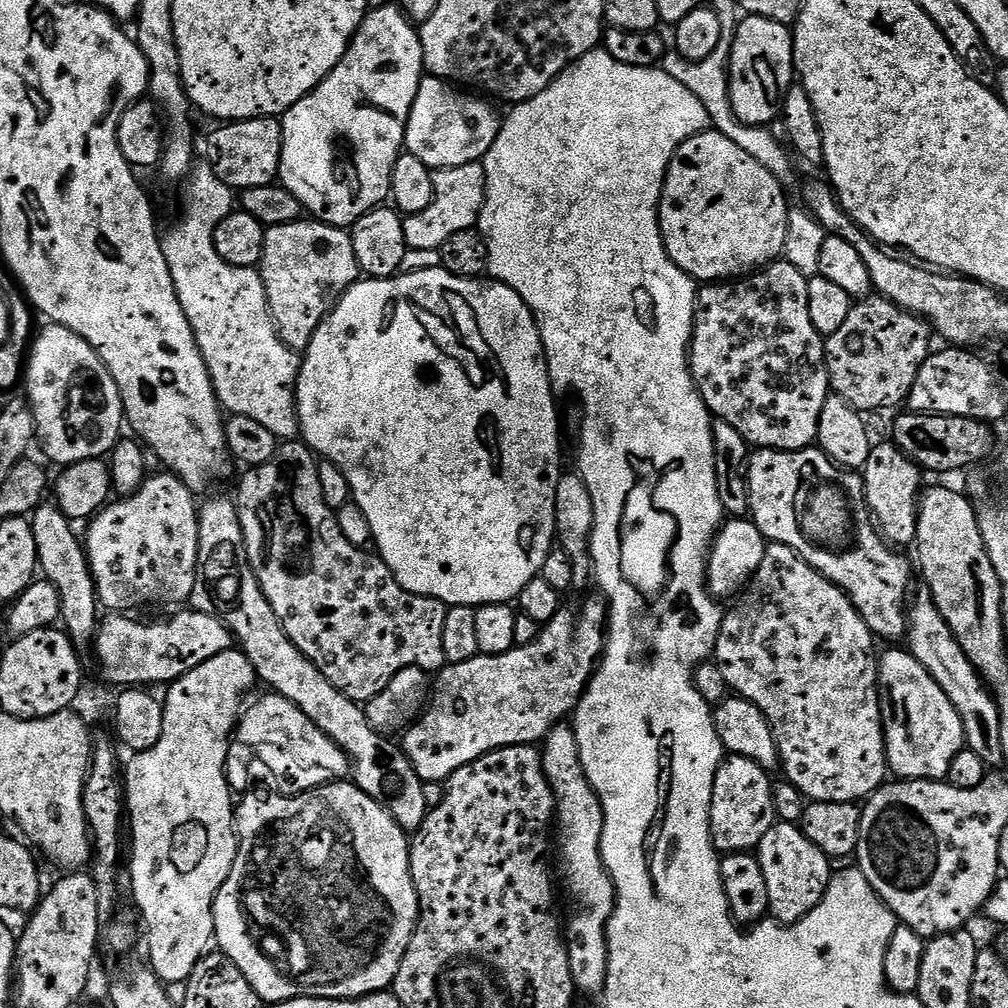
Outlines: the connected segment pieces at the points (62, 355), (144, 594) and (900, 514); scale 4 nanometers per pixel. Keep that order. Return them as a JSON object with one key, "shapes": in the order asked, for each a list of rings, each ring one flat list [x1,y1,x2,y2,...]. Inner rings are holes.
{"shapes":[[[48,322,43,326,45,328,41,332,39,329,35,333,26,357,26,399,32,405,38,448,41,448,54,463,60,464,59,466,107,457,112,447,122,438,120,427,125,427,126,424,124,403,118,386,110,370,106,370,102,358,98,358,98,354,90,346,90,342,78,338,74,330,61,324]],[[160,470,157,476,149,475,133,496,115,502,101,508,87,525,88,567,96,584,97,601,116,614,128,614,131,608,147,604,191,601,200,566,200,514,192,489,171,472]],[[876,442,870,450,870,458,866,458,866,466,862,470,862,475,868,511,880,535,893,546,915,545,922,495,921,468,897,444]]]}

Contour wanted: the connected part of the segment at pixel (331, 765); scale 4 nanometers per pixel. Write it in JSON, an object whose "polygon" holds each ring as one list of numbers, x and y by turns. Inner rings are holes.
{"polygon":[[275,694,267,695,241,715,238,721,238,740,240,736,241,742,249,744,248,748,252,750,257,750,268,742,278,746,288,744,287,748,291,748,291,753,295,756,304,756,308,764,320,764,320,768,324,768,324,776,333,776,336,782,347,781,350,776,347,754,323,730,314,726,314,722,310,722,310,718,306,718,306,714,302,714,294,702]]}

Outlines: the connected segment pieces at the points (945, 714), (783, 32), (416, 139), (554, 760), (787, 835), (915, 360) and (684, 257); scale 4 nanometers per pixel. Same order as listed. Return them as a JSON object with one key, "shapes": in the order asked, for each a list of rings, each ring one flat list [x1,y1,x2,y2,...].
{"shapes":[[[892,646,889,648,892,649,885,656,881,655,878,660,878,687,880,689,880,717,884,719,884,749,888,751,888,767,891,775,902,780,943,781,950,770,950,762,954,762,954,758,959,752,965,751,966,748,964,731,962,730,962,718,958,718,958,710,954,710,950,698,946,698,946,694,942,694,942,686,938,686,938,682,934,682,934,678,930,678,930,674,922,666,922,662,914,659,911,652,903,647]],[[745,15,743,19,732,40,732,53,726,56,730,102,743,124,768,126,781,115,784,96,794,84,792,32,789,25,770,18]],[[425,75,418,86,418,94,414,98,414,106,410,110,408,128,404,131,404,143,407,151,414,158,422,158,426,167,433,170,466,166,483,161,484,155,494,146,494,138,498,138,498,130,502,123,501,113,496,113,487,99,473,94,468,90,461,90,457,85,439,80,437,76]],[[560,723,542,741,542,751,540,753,540,761,544,764,544,773,552,787,552,793,556,799,556,818,554,821,554,848,558,853,560,851,560,868,558,864,558,876,564,879,564,888,568,891,568,896,572,899,572,917,566,920,566,943,568,946,568,961,570,962,570,974,574,978,577,989,581,993,593,992,599,993,603,989,606,978,608,977,608,923,612,917,612,911,616,909,616,887,612,881,612,875,606,870,604,859,602,858,602,850,600,843,602,842,602,826,604,825,604,807,600,804,600,796,590,786,590,782,586,778,586,774,582,770,582,758,578,754,578,742,576,741,576,733,567,723]],[[773,824,762,842,755,848,754,854,760,860,762,874,766,877,766,890,770,893,768,907,771,919,778,924,797,924,822,898,828,889,828,883,834,875,833,861,810,838,806,838,803,827,795,824]],[[879,294,869,295,853,303,846,322,842,322,840,329,834,330,834,334,826,340,824,357,828,363,831,391,850,402,850,406,854,406,862,414,876,412,879,408,892,408,895,404,903,405,914,386,914,378,918,378,922,362,926,362,930,354,932,340,934,341,934,333,928,321,904,312,897,304,885,300]],[[715,130,699,132,678,146,660,195,660,233,668,257,697,282,727,282,767,268,783,257,786,246,790,201,784,192,785,185,730,138]]]}

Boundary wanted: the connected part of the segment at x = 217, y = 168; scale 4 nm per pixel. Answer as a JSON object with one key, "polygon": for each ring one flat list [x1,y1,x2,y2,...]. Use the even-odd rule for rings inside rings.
{"polygon":[[259,116,253,120,221,123,208,136,206,162,233,190,277,183,284,141,283,123,275,116]]}

